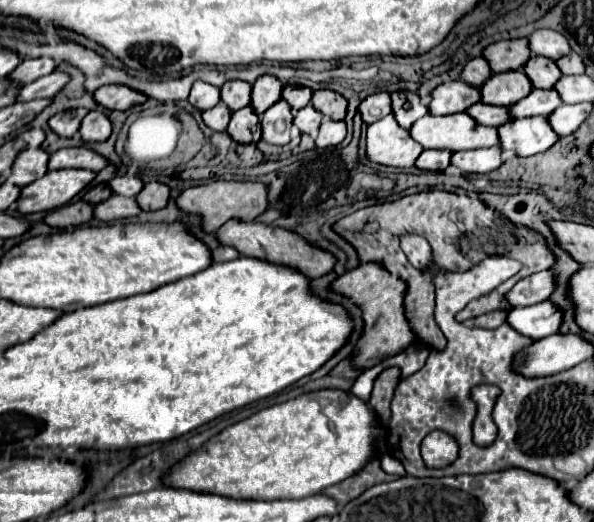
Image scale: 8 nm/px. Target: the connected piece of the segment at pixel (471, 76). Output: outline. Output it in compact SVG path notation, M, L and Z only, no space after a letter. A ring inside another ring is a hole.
M473 58L471 62L465 64L463 68L463 74L461 74L461 80L469 82L471 86L483 86L489 78L493 76L493 70L489 66L489 62L485 58Z

